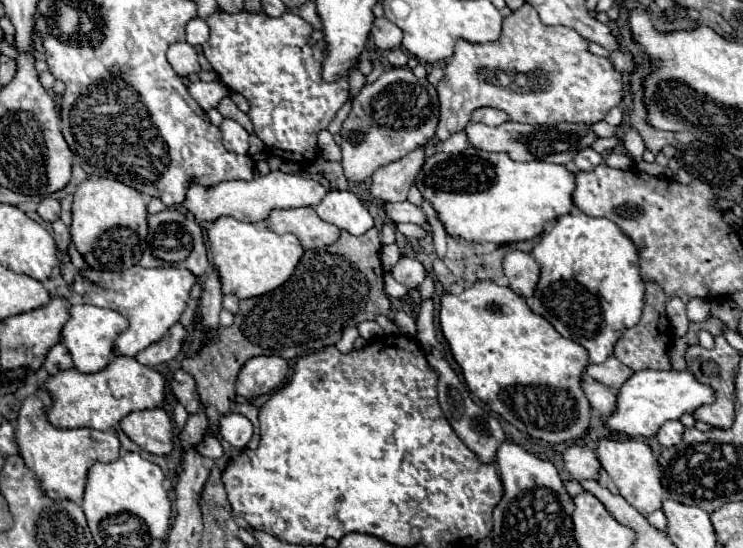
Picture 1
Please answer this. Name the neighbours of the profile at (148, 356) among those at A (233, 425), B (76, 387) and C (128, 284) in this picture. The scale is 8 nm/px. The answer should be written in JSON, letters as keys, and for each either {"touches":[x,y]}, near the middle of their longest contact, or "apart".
{"A":"apart","B":{"touches":[142,363]},"C":{"touches":[156,340]}}

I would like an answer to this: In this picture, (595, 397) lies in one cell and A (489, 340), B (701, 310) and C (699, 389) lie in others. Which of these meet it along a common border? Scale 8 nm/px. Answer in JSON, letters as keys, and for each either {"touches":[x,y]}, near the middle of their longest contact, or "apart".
{"A":{"touches":[584,391]},"B":"apart","C":{"touches":[616,405]}}

